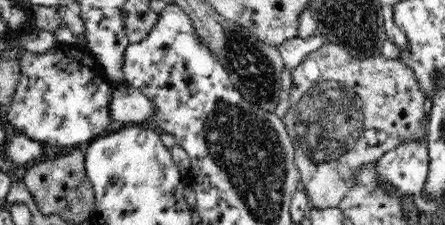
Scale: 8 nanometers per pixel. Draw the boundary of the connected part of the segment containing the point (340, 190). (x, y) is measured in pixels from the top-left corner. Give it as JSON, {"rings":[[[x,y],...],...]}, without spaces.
{"rings":[[[326,42],[325,45],[310,51],[292,69],[292,88],[289,111],[282,117],[288,136],[294,145],[294,158],[305,186],[304,192],[310,205],[319,208],[334,208],[345,199],[347,191],[357,185],[361,169],[367,163],[376,163],[385,153],[395,147],[428,139],[429,104],[426,94],[420,87],[417,75],[409,64],[411,44],[398,47],[398,56],[393,59],[383,54],[359,58],[340,43]]]}

